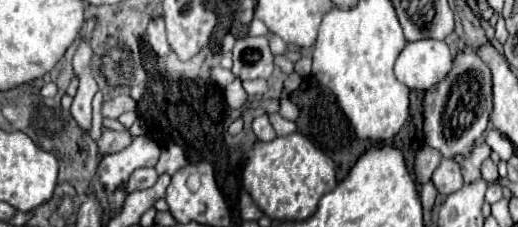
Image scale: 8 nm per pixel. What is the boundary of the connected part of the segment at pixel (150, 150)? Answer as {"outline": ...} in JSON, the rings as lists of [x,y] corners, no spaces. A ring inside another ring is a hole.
{"outline":[[[137,136],[121,152],[101,156],[97,174],[103,182],[103,186],[109,192],[113,192],[117,186],[127,182],[127,178],[131,176],[131,172],[135,168],[155,166],[157,160],[159,160],[159,154],[161,154],[161,146],[153,138]]]}

